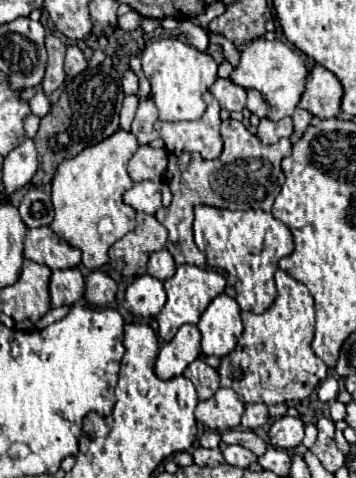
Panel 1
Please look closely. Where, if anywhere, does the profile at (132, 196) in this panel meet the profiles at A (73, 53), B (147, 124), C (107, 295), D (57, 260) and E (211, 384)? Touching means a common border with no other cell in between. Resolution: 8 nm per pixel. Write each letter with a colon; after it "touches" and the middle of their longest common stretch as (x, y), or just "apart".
A: apart
B: apart
C: apart
D: apart
E: apart

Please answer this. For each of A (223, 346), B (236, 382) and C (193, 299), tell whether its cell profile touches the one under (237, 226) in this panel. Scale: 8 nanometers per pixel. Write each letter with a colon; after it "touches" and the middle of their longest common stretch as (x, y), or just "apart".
A: touches (238, 305)
B: touches (272, 302)
C: touches (216, 269)

